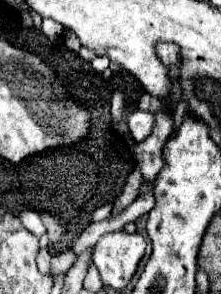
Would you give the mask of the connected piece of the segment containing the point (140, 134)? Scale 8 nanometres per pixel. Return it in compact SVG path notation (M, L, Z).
M134 111L128 119L128 127L135 142L142 142L152 133L152 125L154 125L154 115L146 113L146 111Z

